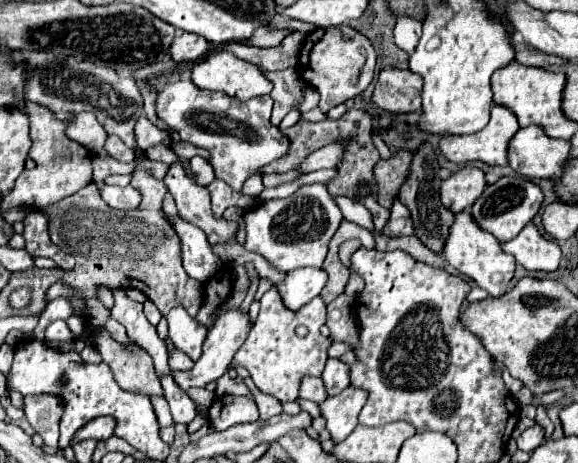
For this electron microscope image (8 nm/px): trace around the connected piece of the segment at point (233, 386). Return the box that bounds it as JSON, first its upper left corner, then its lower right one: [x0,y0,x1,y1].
[215,373,251,397]

